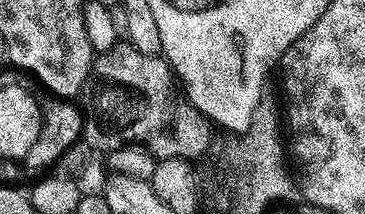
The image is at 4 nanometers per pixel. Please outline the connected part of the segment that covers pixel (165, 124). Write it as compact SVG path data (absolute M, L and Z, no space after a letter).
M118 42L111 50L100 53L94 59L84 100L83 138L98 153L108 154L125 144L140 144L158 160L193 162L196 161L196 156L201 156L208 150L213 132L215 133L211 121L183 95L175 73L164 55L143 54L143 50L135 50L135 46L128 42Z

